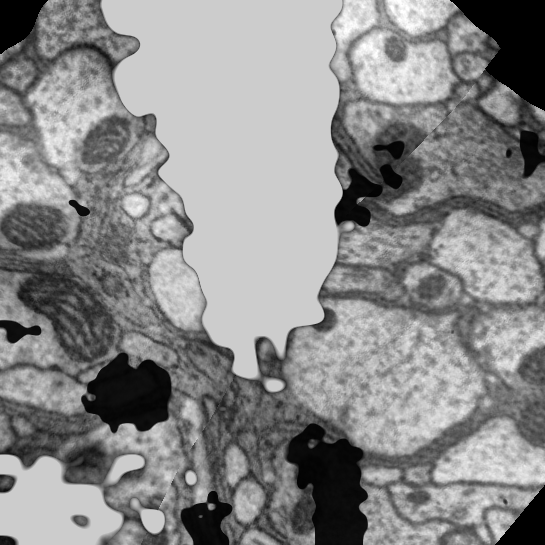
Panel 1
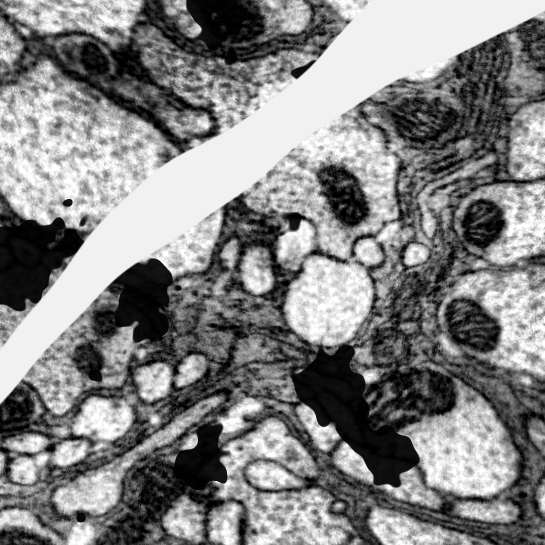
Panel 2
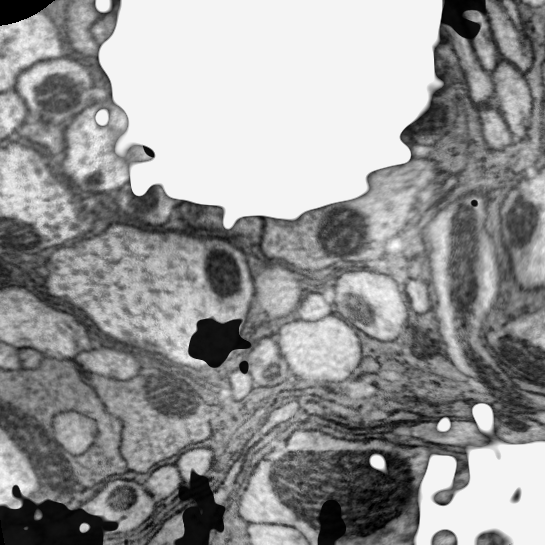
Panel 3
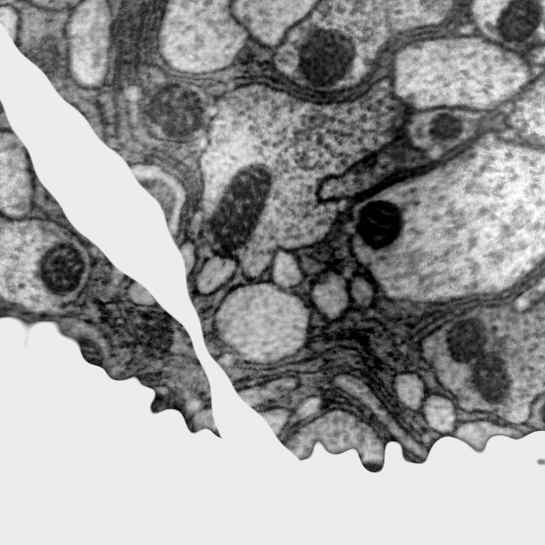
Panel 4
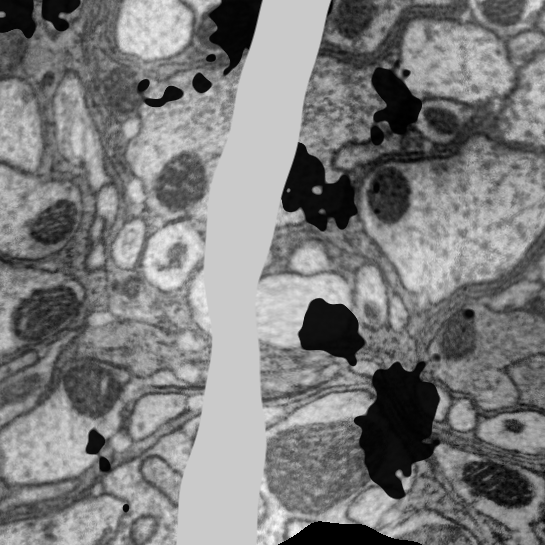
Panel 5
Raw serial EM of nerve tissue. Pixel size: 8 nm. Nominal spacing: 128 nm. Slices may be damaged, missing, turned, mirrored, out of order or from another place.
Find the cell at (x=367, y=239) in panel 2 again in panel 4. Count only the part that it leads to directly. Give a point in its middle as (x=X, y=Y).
(x=214, y=272)

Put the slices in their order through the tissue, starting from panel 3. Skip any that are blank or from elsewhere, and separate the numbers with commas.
3, 5, 4, 1, 2

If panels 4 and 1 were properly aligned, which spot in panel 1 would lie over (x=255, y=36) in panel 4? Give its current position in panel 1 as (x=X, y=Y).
(x=347, y=88)

